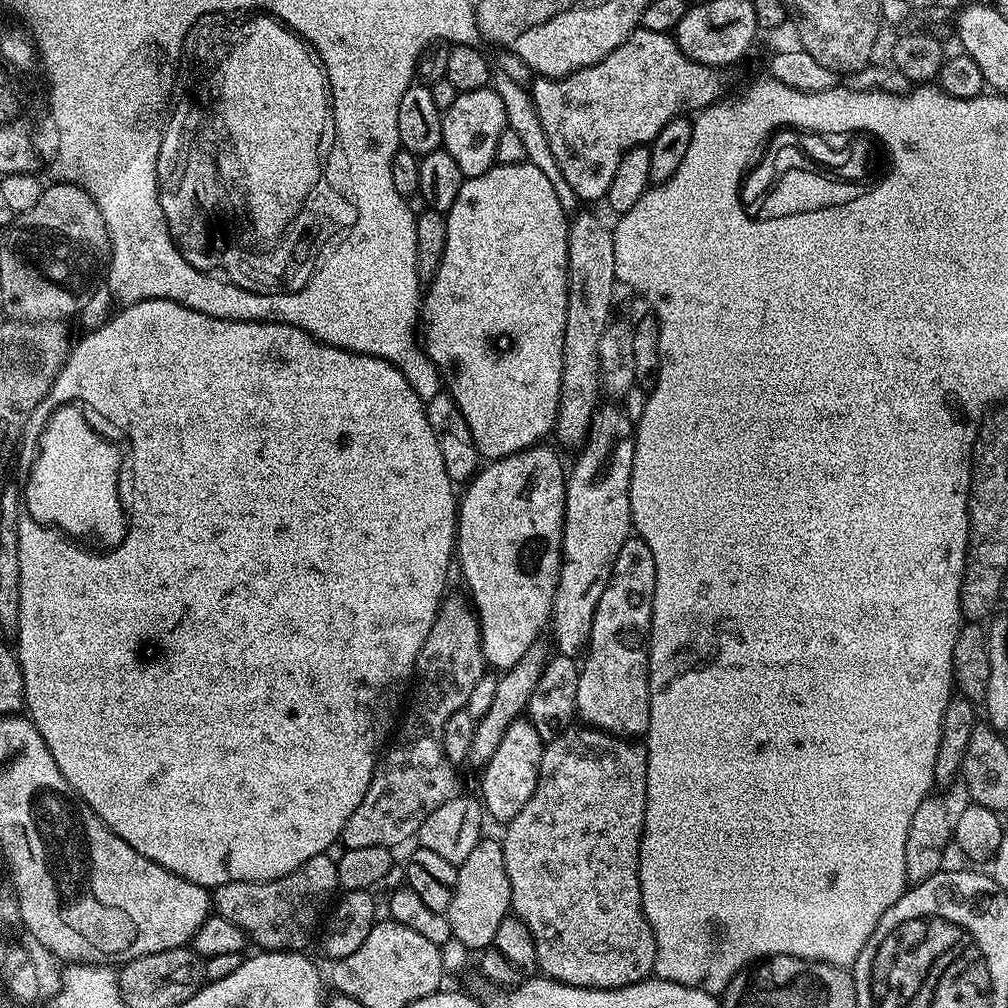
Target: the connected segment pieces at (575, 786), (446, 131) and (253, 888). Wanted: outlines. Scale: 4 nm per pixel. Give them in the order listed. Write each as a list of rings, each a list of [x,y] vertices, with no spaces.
[[[569,726],[563,732],[559,732],[554,739],[547,741],[542,754],[542,762],[540,763],[540,773],[538,774],[538,782],[534,794],[530,794],[530,802],[526,802],[526,806],[522,806],[522,810],[518,810],[518,814],[514,814],[512,820],[507,821],[508,828],[502,835],[502,843],[504,846],[504,861],[506,862],[506,874],[510,878],[510,894],[512,895],[511,911],[519,916],[522,922],[526,922],[526,926],[530,930],[530,934],[534,938],[534,946],[536,947],[536,963],[539,971],[543,975],[560,981],[561,984],[573,984],[579,988],[625,988],[631,984],[637,984],[640,980],[647,980],[653,975],[656,967],[656,935],[652,933],[650,922],[644,916],[644,907],[642,906],[642,898],[640,897],[640,839],[644,833],[644,815],[646,814],[646,778],[648,777],[648,750],[643,743],[629,742],[627,739],[611,735],[607,732],[601,732],[600,729],[591,726]]]
[[[489,86],[469,92],[457,92],[454,106],[450,106],[442,114],[443,151],[448,152],[454,162],[458,162],[458,170],[462,170],[465,178],[481,176],[493,168],[496,164],[498,138],[510,124],[508,108],[494,88]]]
[[[322,855],[310,858],[298,870],[261,884],[226,882],[211,889],[210,904],[215,915],[234,922],[260,950],[294,952],[307,949],[308,939],[332,895],[337,895],[336,862]]]

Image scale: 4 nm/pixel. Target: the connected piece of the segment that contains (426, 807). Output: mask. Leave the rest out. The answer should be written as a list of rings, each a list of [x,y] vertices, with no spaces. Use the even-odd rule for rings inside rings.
[[[451,596],[441,603],[434,626],[430,626],[430,634],[426,634],[426,642],[422,642],[411,685],[412,701],[408,704],[404,721],[403,716],[399,721],[396,741],[394,736],[392,749],[389,752],[387,749],[379,757],[366,798],[358,802],[358,810],[354,810],[346,822],[342,837],[346,848],[382,846],[395,849],[396,844],[403,840],[411,841],[418,826],[422,826],[422,822],[434,814],[442,802],[450,802],[461,795],[457,765],[451,764],[444,756],[440,739],[446,718],[467,709],[478,678],[486,675],[486,661],[475,607],[465,597],[464,601],[460,596]]]

